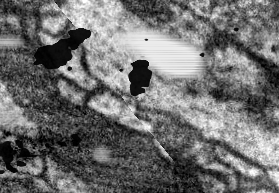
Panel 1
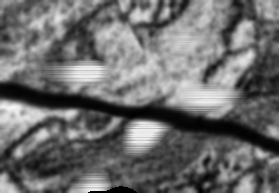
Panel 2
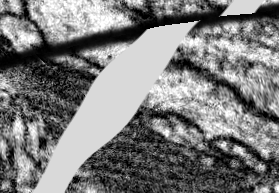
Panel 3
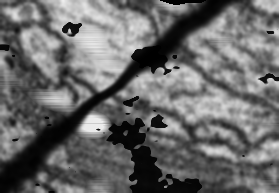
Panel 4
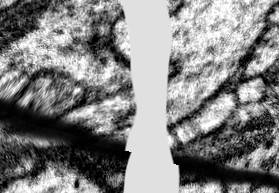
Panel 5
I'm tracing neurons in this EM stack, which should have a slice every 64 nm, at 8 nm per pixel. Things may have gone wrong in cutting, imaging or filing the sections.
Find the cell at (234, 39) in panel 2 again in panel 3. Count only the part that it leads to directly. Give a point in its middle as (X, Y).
(6, 0)

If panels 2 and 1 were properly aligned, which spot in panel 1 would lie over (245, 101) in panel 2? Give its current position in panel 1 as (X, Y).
(40, 80)

